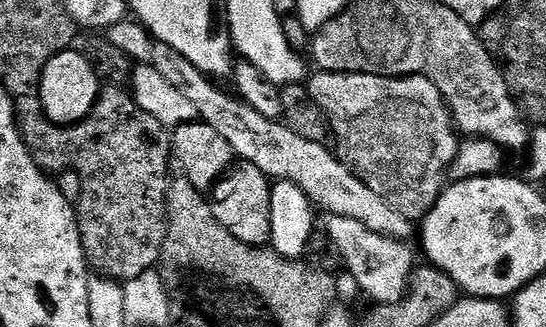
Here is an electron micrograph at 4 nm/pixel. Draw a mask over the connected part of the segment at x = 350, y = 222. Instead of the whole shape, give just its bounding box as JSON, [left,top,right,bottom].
[325,214,415,304]

